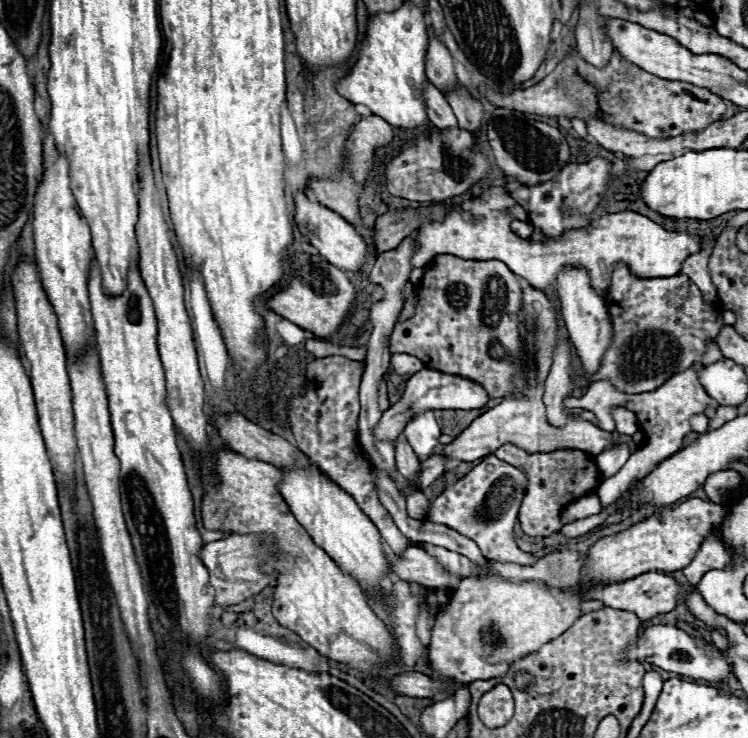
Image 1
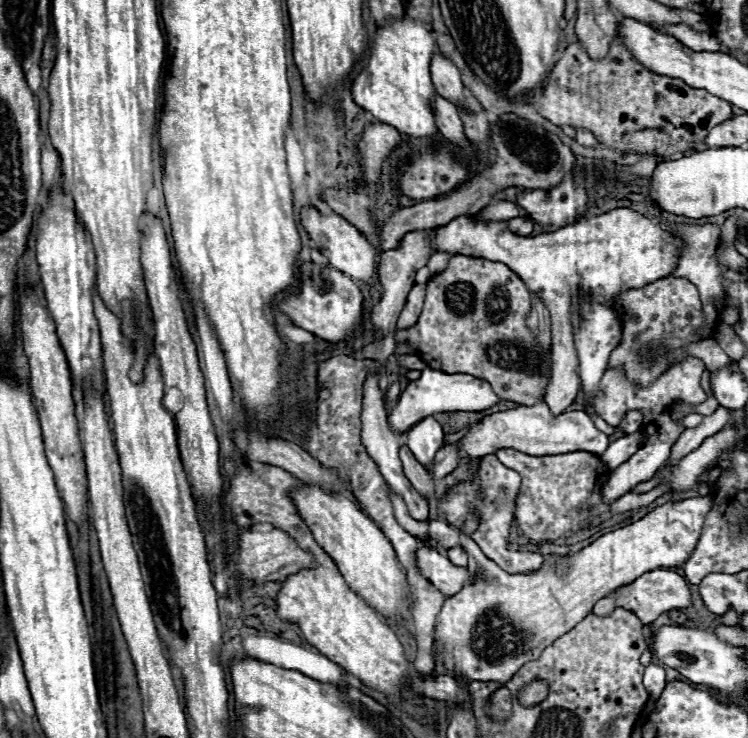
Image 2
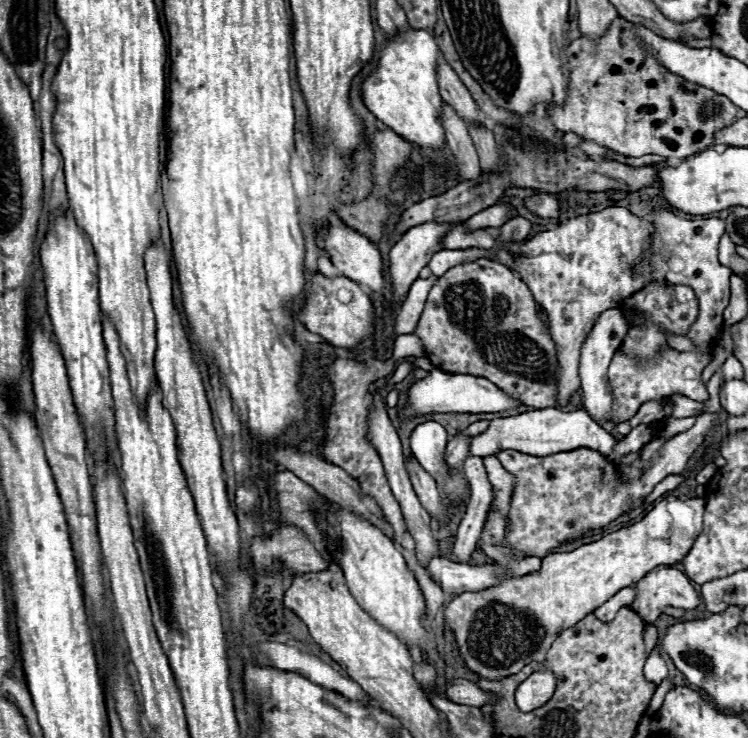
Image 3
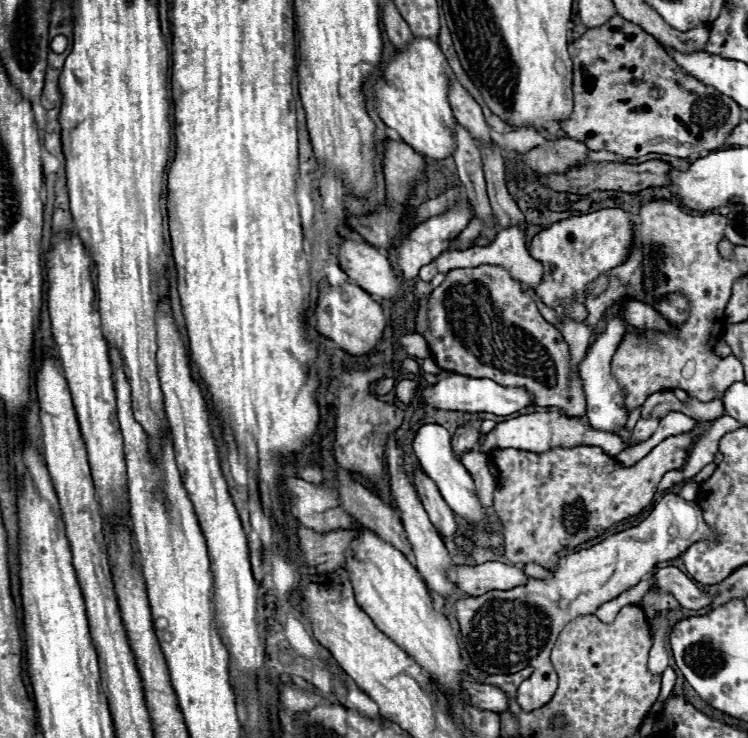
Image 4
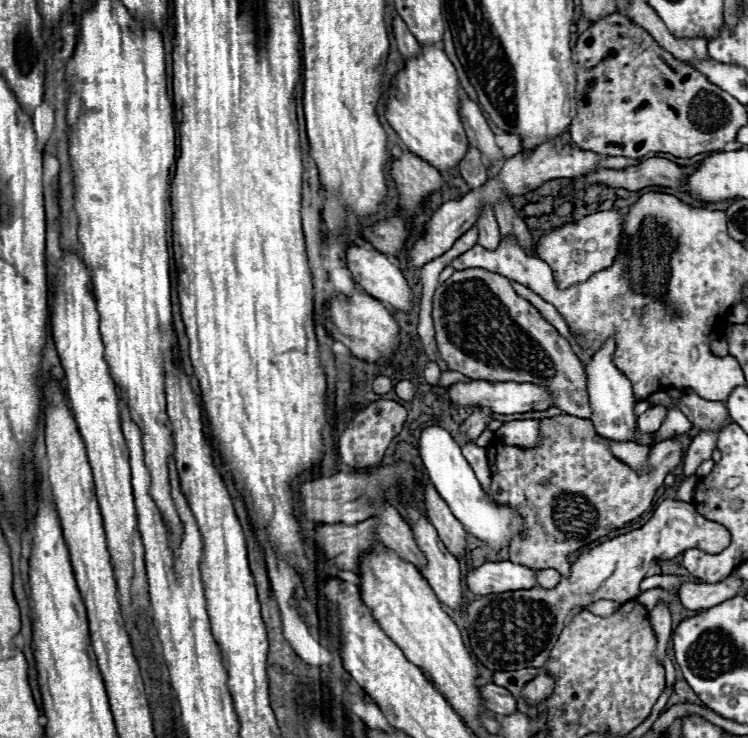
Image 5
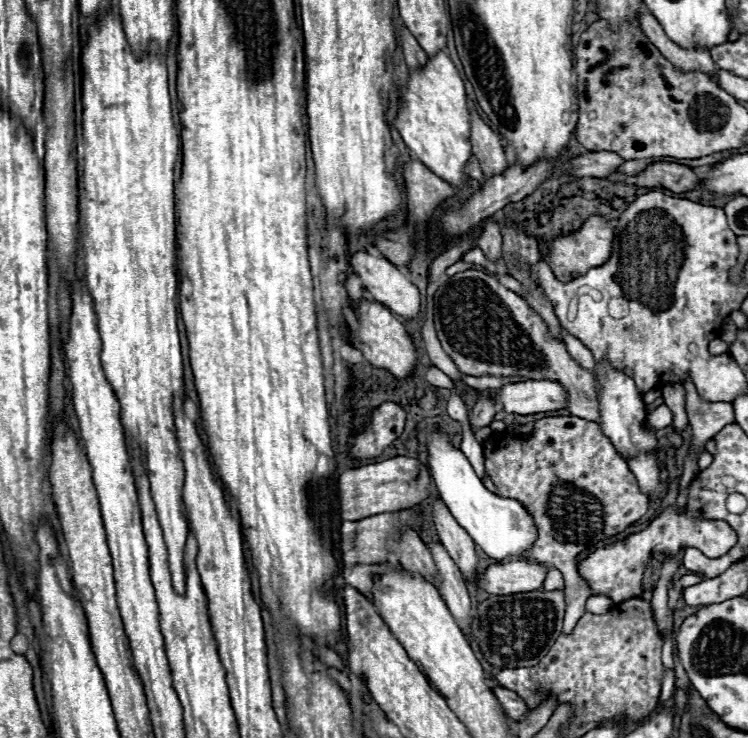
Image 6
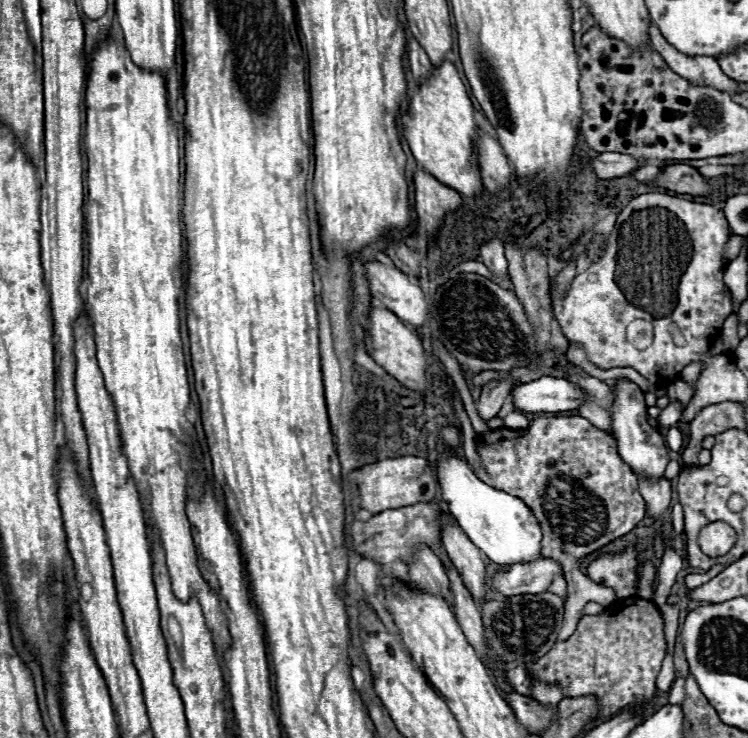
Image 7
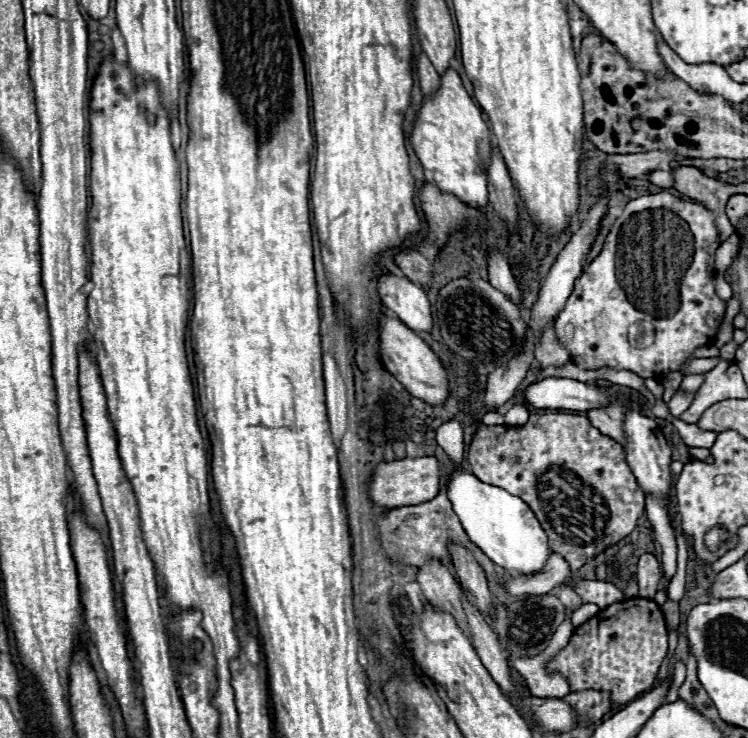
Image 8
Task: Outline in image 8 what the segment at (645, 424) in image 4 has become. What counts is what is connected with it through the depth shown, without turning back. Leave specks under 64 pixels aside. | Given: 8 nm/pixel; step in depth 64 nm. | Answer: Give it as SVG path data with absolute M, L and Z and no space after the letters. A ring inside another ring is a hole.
M676 392L674 396L672 396L672 400L668 402L668 410L670 410L670 416L674 418L674 420L678 420L680 418L680 414L690 406L690 402L692 402L692 398L694 398L694 394L684 394L684 392Z

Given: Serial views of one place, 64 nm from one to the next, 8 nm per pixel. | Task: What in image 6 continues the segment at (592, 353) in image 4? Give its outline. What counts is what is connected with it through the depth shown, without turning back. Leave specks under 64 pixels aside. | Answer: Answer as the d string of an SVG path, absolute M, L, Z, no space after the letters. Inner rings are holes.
M600 360L596 362L594 368L594 376L596 376L596 396L598 396L598 410L600 410L600 430L602 434L606 434L612 444L616 446L616 450L620 454L636 454L640 450L648 450L648 452L656 452L660 448L658 438L652 430L648 430L644 426L644 418L646 418L646 410L644 410L644 402L642 402L642 394L636 390L636 384L630 376L618 372L616 368L612 368L608 364L608 360Z

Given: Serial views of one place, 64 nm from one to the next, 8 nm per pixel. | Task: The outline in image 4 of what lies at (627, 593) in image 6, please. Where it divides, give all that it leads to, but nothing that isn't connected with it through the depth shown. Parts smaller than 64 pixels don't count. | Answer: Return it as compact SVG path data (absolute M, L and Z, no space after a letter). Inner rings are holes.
M668 494L638 526L608 536L580 552L560 556L558 566L548 568L552 572L550 580L528 578L526 584L510 590L490 590L482 596L456 600L450 610L458 620L466 652L474 666L490 676L512 674L526 666L534 666L536 670L532 676L518 688L516 702L522 710L536 710L552 698L558 686L558 678L550 664L550 650L560 630L580 614L594 614L600 604L610 602L620 596L620 592L636 586L650 568L678 558L694 542L706 540L712 534L714 532L704 522L696 500L688 502L676 494Z

